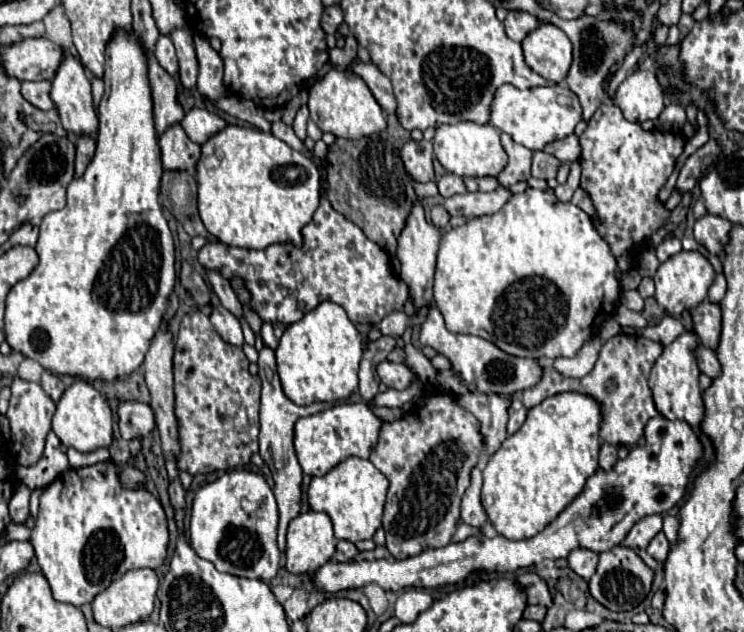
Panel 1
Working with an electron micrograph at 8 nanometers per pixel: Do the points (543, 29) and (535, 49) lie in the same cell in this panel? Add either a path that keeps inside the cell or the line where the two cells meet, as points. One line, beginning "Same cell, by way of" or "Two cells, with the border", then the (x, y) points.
Same cell, by way of (536, 42)

